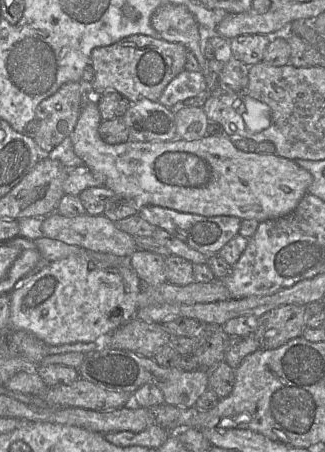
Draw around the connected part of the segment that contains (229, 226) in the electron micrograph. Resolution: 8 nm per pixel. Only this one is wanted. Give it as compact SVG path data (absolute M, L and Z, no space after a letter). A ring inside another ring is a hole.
M144 206L138 214L150 224L169 232L189 247L210 256L218 254L227 242L238 235L241 225L241 219L235 216L206 217L160 206Z

